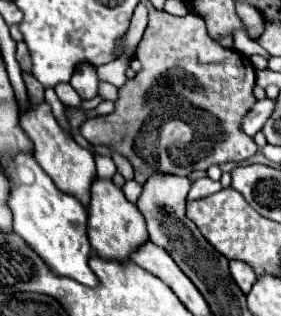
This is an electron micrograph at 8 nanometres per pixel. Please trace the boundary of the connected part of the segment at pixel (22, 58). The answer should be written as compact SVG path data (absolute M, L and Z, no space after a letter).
M21 41L17 43L17 61L21 65L21 69L25 73L31 73L31 57L29 57L29 51L27 51L27 45Z

